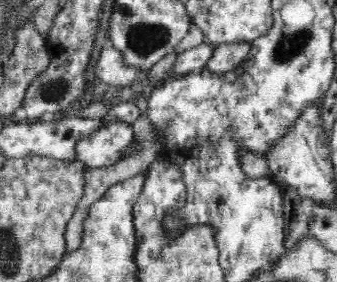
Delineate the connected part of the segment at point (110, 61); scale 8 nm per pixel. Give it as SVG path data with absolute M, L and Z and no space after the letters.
M106 43L103 49L99 51L97 63L93 67L93 75L99 77L99 81L115 87L125 87L139 81L147 82L147 71L130 69L122 62L123 58L120 57L120 53Z

